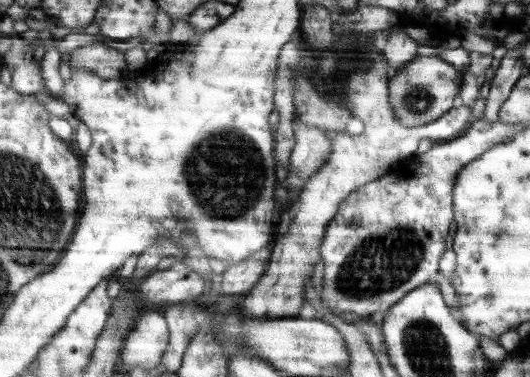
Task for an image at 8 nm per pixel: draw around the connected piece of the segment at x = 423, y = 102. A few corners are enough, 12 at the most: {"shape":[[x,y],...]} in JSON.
{"shape":[[416,57],[389,79],[391,107],[406,128],[453,108],[463,73]]}

